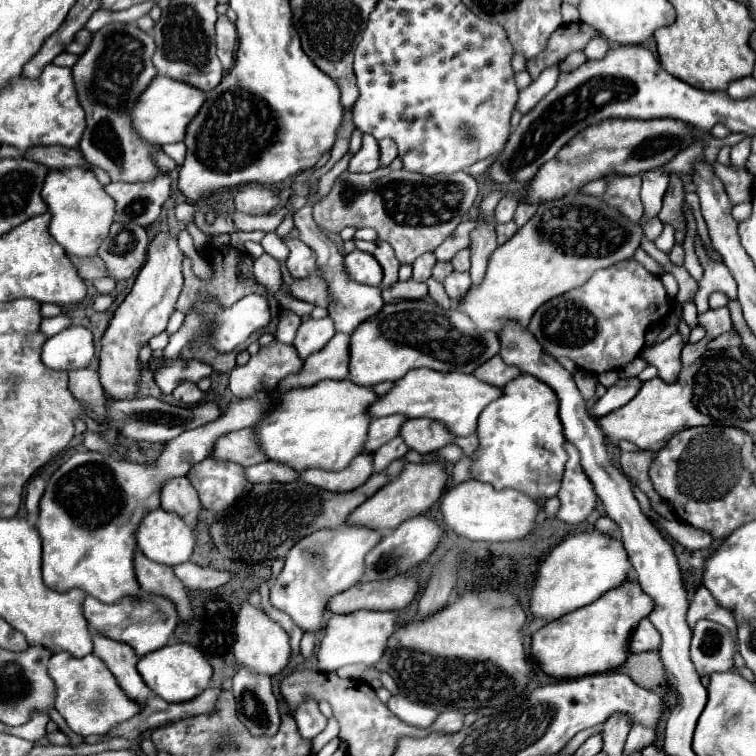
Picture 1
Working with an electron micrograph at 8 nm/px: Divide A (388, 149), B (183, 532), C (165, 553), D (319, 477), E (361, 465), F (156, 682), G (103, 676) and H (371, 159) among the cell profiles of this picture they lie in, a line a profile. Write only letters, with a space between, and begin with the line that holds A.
A
B C
D E
F
G
H

